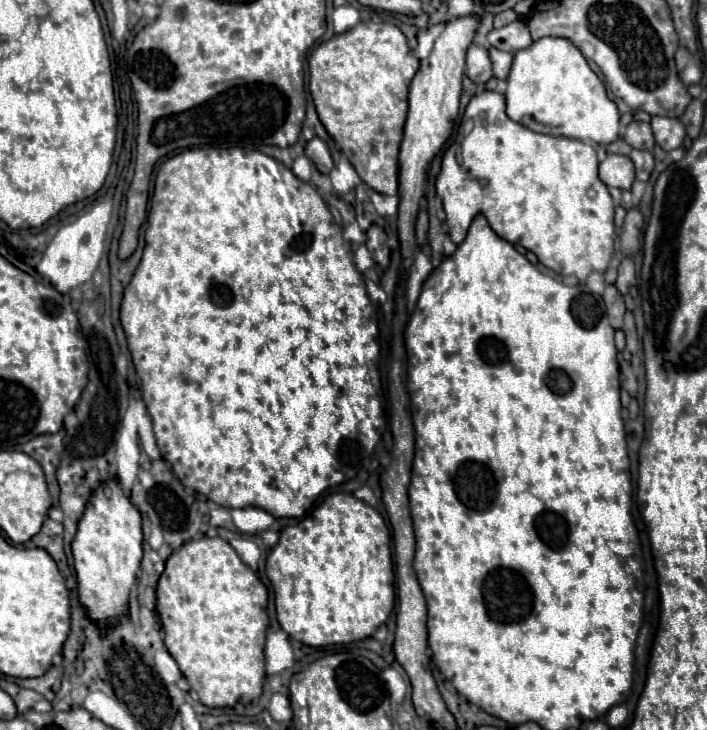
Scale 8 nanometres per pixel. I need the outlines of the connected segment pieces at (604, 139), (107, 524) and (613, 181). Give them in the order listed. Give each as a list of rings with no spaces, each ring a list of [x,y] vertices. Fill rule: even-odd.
[[[545,37],[545,39],[535,41],[531,47],[519,51],[513,57],[513,67],[507,77],[505,97],[507,97],[507,115],[531,131],[555,135],[555,137],[563,135],[563,137],[573,137],[579,141],[601,143],[601,145],[609,145],[615,139],[619,139],[621,113],[619,113],[615,101],[611,101],[607,97],[603,81],[589,67],[583,53],[575,45],[571,45],[571,41],[567,41],[567,39]]]
[[[117,479],[103,481],[87,501],[85,513],[81,515],[77,523],[77,533],[73,537],[71,549],[73,549],[73,565],[77,571],[77,583],[79,583],[79,599],[85,605],[91,619],[95,619],[99,625],[105,625],[107,621],[119,623],[125,617],[127,603],[129,603],[129,591],[137,581],[137,571],[143,557],[143,533],[141,533],[141,513],[137,513],[137,507],[131,503],[125,493],[121,493],[121,485]]]
[[[607,155],[607,159],[599,165],[599,177],[609,187],[631,189],[635,179],[633,161],[625,155]]]

